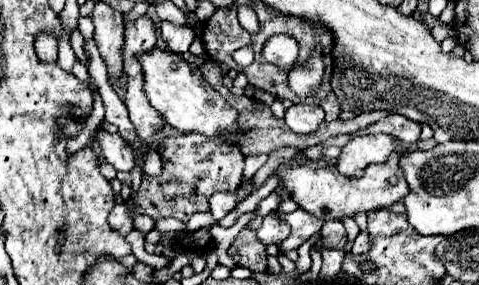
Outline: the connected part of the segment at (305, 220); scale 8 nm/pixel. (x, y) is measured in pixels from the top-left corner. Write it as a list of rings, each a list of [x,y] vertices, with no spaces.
[[[301,207],[291,214],[281,214],[281,216],[291,226],[291,236],[283,244],[279,244],[279,248],[283,252],[291,250],[291,248],[299,248],[310,236],[319,232],[323,226],[322,220],[315,218]]]

